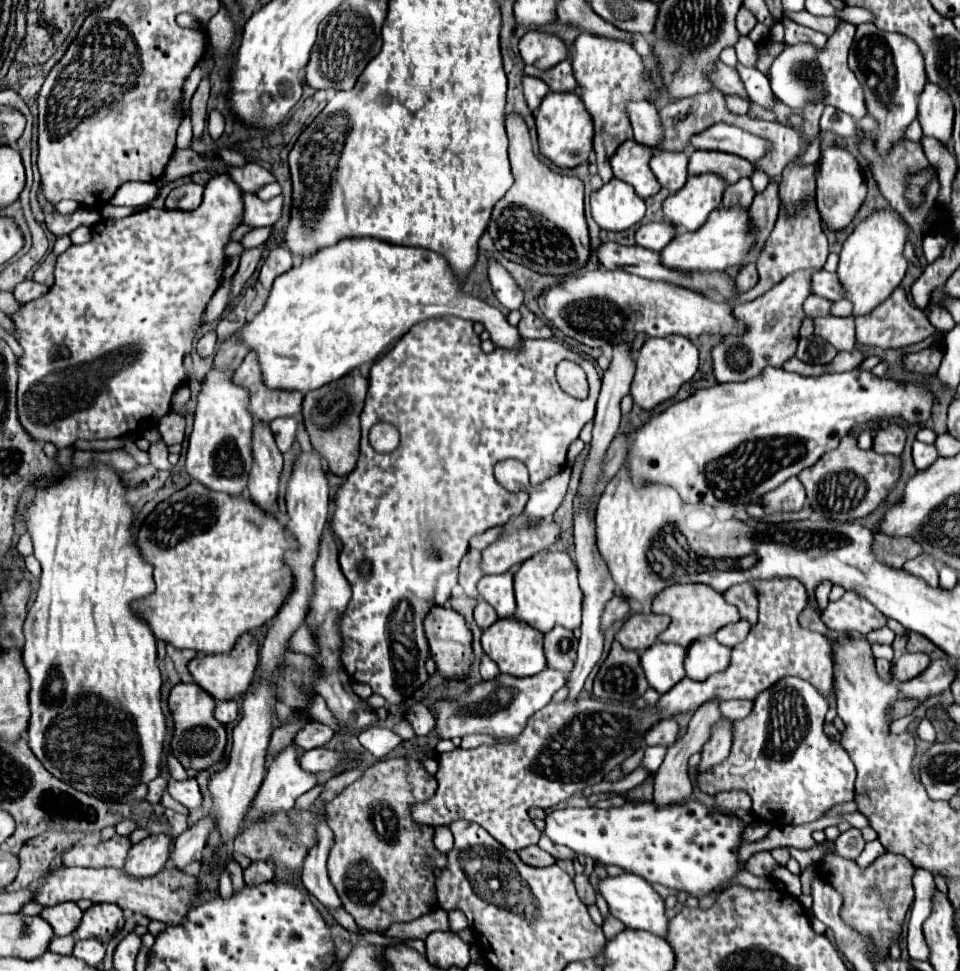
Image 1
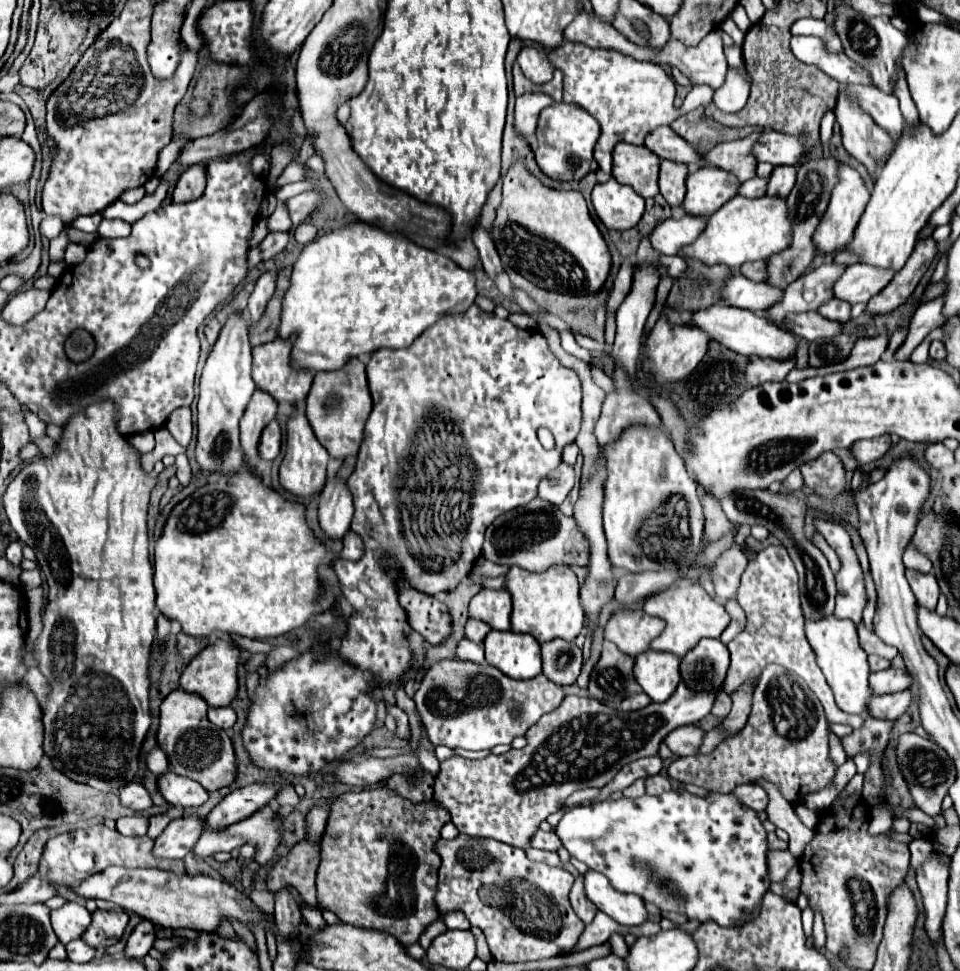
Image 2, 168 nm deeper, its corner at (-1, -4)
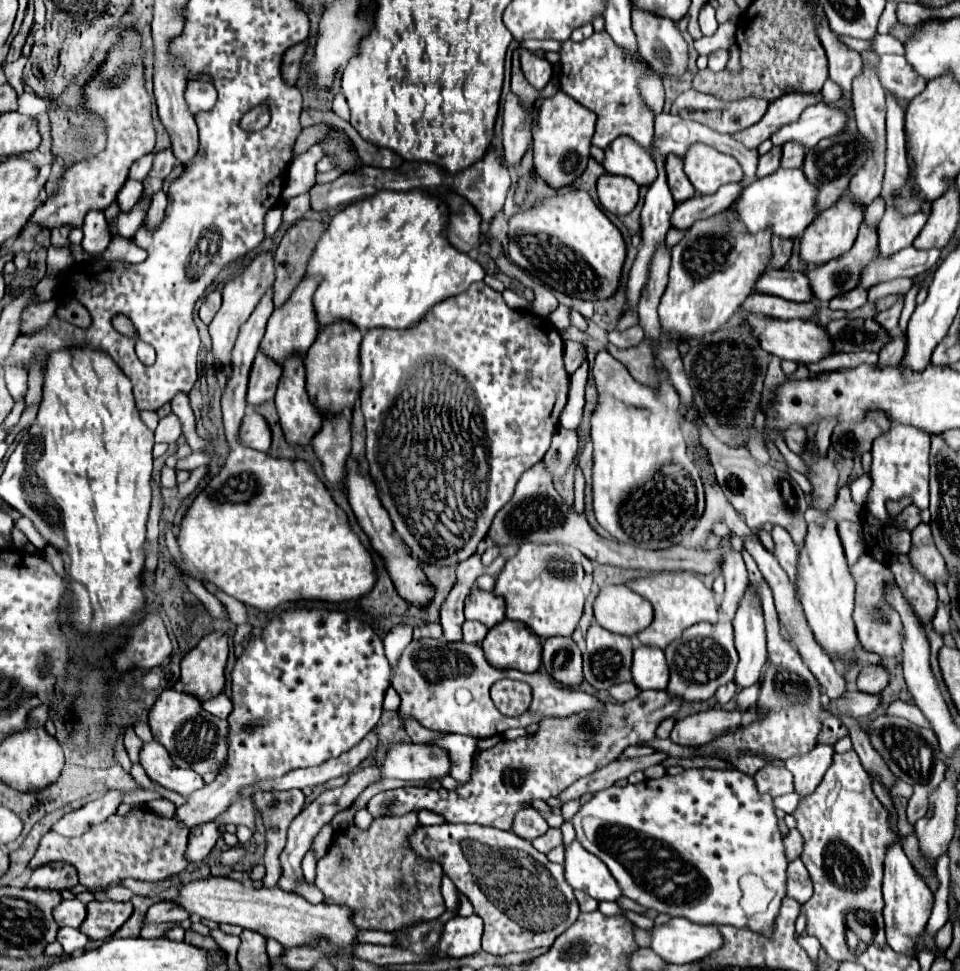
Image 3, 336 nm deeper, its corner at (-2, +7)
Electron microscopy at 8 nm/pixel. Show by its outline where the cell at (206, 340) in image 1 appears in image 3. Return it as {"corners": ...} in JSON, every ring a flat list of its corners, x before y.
{"corners":[[218,290,210,292,210,294,206,296,206,300,202,302,202,306,200,306,200,320,202,320,204,324,210,324,212,318,214,318,214,314,218,312,220,304,222,304,222,296,220,296,220,292,218,292]]}

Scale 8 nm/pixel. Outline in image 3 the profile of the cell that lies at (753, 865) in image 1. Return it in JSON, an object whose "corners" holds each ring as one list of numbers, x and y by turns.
{"corners":[[790,830,788,836,784,836,784,848,786,848,786,860,794,860,800,856,802,838,798,830]]}

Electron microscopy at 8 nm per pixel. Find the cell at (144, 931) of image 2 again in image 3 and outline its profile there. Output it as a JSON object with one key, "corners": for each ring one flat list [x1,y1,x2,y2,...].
{"corners":[[156,902,154,906,148,908,146,912,146,918,144,918,144,924,162,924,162,922,182,922,186,920,188,914,184,914,184,910,176,908,176,904,172,902]]}

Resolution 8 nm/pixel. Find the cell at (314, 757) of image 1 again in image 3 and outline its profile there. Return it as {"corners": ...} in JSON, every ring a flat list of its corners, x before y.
{"corners":[[390,744,382,762,378,762,384,778,400,780,434,780,448,774,450,760,448,754,436,746,424,744]]}

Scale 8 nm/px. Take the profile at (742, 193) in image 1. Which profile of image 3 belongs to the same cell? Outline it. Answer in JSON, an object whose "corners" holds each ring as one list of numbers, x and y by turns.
{"corners":[[774,146,768,154,760,156,756,176,758,176,758,178,764,178,764,176,768,176,768,174,776,172,776,170,778,170,778,166,780,166,780,148,776,148,776,146]]}

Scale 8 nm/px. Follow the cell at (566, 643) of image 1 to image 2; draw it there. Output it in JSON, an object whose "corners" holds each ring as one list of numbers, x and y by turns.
{"corners":[[553,639,541,645,543,675,557,685,573,685,581,671,581,649,575,643]]}

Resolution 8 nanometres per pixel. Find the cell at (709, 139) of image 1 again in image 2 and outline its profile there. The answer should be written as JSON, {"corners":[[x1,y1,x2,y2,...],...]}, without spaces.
{"corners":[[767,131,761,135,753,151,757,161,769,161,773,165,799,165,799,157,803,157,803,141,787,137,785,133]]}

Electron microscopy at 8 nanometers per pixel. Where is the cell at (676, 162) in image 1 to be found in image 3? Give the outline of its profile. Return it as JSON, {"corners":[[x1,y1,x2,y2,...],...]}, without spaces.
{"corners":[[676,154,666,156,666,176,668,176,668,186,670,186,670,192,676,200,676,204,684,202,696,194,694,186,690,184,690,180,686,178,686,174,682,170,682,158,680,156,676,156]]}

